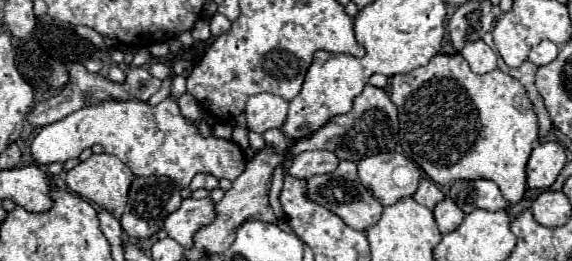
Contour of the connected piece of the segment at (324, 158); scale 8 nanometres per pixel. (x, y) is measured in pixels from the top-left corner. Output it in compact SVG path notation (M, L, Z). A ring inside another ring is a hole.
M305 151L293 159L293 165L287 169L289 175L307 179L313 175L333 173L339 165L339 159L333 151Z

